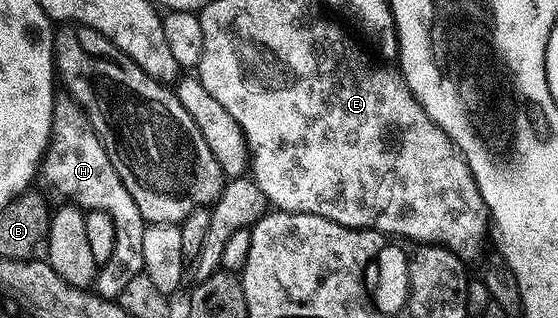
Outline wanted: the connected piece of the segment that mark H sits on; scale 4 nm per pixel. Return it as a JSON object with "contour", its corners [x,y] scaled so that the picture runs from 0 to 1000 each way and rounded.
{"contour":[[[108,305],[99,324],[91,368],[91,437],[77,503],[66,538],[68,569],[77,569],[115,638],[133,642],[151,664],[186,660],[203,692],[206,720],[206,789],[195,805],[192,833],[176,840],[167,890],[179,937],[211,940],[217,918],[231,896],[238,868],[256,858],[256,796],[253,767],[260,758],[258,698],[231,591],[217,579],[210,528],[203,528],[192,465],[185,459],[179,425],[163,399],[161,381],[140,321],[125,305]]]}

